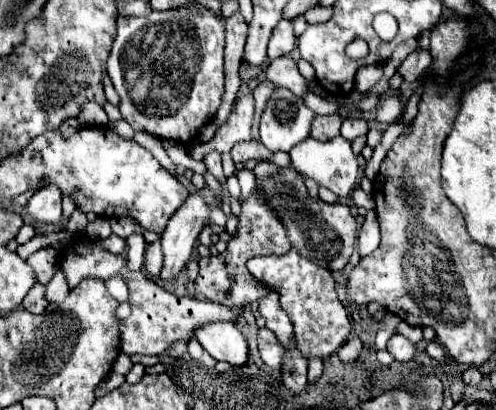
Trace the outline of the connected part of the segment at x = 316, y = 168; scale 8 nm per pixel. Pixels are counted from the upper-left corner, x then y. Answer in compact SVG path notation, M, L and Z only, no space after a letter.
M335 136L329 142L319 142L319 140L313 140L313 138L305 138L305 142L297 144L289 152L289 156L291 156L291 164L293 164L293 168L297 172L301 172L303 176L313 178L319 186L329 188L339 198L351 196L351 192L357 186L359 162L357 162L357 156L355 156L355 152L351 148L351 142L345 140L345 138L341 138L341 136Z

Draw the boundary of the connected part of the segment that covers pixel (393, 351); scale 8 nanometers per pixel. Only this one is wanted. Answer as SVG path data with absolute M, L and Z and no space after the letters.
M395 334L395 336L391 336L391 340L387 342L387 352L389 352L397 362L407 362L407 360L411 360L411 358L415 356L417 346L415 346L411 340L407 340L403 334Z

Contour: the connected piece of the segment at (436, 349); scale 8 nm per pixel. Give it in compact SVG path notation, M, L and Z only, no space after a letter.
M430 342L426 347L426 352L429 356L437 361L443 361L447 363L451 361L448 359L445 349L437 342Z

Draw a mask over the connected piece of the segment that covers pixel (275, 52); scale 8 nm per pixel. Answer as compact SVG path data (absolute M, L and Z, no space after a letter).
M281 20L269 40L269 58L275 60L279 56L287 56L293 48L295 48L295 34L293 34L293 26L289 20Z

